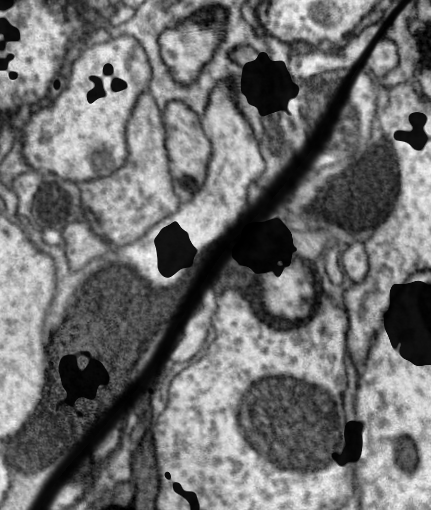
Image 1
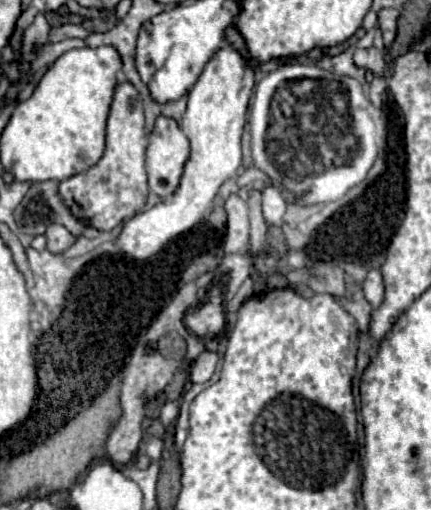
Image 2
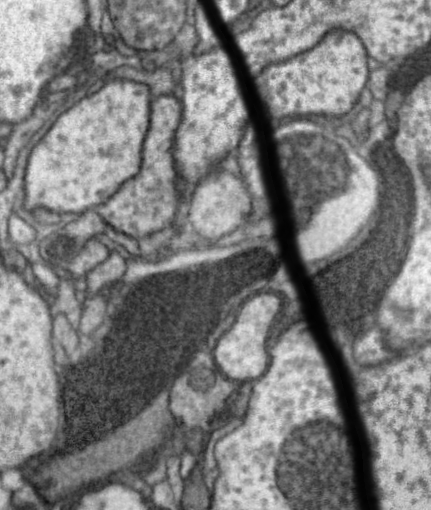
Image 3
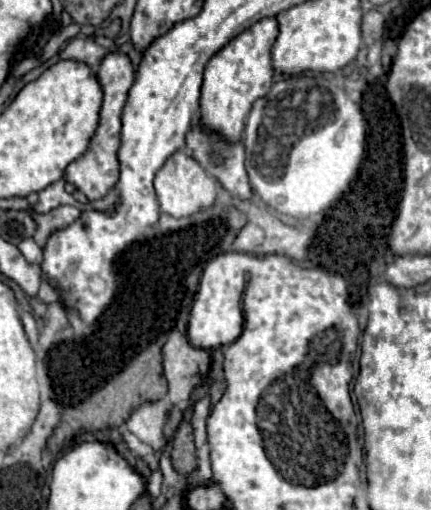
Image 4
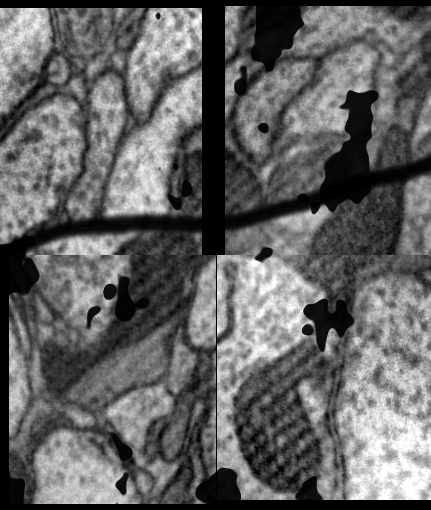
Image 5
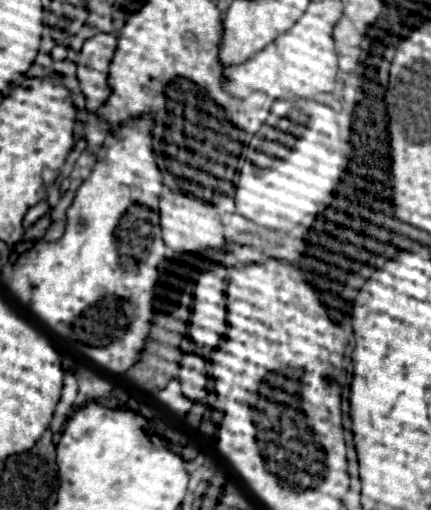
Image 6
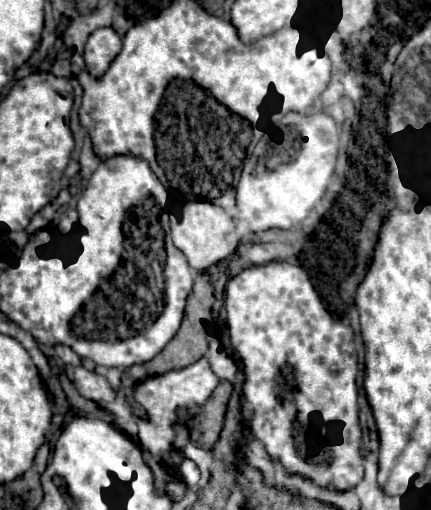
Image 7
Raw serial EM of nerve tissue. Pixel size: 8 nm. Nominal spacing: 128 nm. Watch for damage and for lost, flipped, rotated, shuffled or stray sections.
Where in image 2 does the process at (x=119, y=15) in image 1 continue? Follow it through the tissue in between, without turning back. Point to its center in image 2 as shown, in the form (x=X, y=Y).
(x=68, y=31)

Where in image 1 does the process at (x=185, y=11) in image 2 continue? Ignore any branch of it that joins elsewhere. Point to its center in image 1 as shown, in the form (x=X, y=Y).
(x=185, y=47)

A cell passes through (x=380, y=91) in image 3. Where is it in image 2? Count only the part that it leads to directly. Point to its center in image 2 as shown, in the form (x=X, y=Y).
(x=388, y=18)

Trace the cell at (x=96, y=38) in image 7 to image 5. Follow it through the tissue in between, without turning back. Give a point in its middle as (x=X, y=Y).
(x=107, y=109)

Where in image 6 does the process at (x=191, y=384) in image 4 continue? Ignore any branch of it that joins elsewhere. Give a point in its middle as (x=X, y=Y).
(x=194, y=371)

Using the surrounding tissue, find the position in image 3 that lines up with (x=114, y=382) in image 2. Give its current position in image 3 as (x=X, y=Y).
(x=138, y=412)

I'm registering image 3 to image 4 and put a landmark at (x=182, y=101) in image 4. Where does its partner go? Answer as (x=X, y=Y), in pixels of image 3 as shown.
(x=232, y=133)

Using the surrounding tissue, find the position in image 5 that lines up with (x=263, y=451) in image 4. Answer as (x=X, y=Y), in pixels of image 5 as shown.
(x=237, y=452)

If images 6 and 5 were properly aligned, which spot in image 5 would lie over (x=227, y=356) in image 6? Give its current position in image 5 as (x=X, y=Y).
(x=221, y=344)

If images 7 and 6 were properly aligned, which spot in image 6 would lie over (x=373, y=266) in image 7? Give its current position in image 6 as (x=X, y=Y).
(x=367, y=270)

